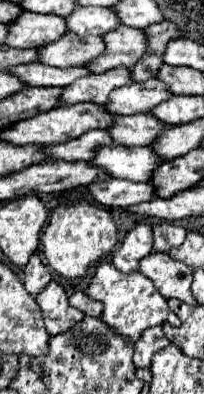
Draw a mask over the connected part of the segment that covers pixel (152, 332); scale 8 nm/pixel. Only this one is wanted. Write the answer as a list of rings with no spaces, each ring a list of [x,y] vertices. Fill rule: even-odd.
[[[156,326],[156,328],[146,330],[146,334],[142,334],[142,338],[134,344],[134,358],[132,358],[134,366],[136,368],[148,368],[152,362],[152,356],[158,350],[162,350],[166,344],[170,344],[170,342],[164,336],[162,328]]]

